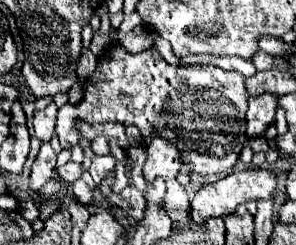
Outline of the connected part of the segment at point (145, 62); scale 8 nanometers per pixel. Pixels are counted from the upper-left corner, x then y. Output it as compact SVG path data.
M115 43L115 45L111 45L111 47L109 47L101 57L99 57L99 61L97 61L97 69L89 75L89 79L87 79L87 83L85 83L85 97L83 97L77 105L63 105L63 107L59 109L59 113L57 113L57 137L59 137L59 143L61 143L63 149L71 149L71 147L75 147L75 145L79 143L79 139L81 139L81 133L79 133L77 127L75 127L75 121L77 121L77 119L79 119L79 121L85 121L85 123L91 123L91 125L95 125L95 123L123 123L123 125L135 125L135 127L139 127L145 145L147 145L149 139L151 139L151 131L157 129L157 133L159 133L163 139L169 139L169 143L177 145L177 149L179 149L179 153L181 153L181 161L183 161L185 165L189 165L189 169L191 169L195 175L213 175L213 173L223 173L223 171L227 171L229 167L233 167L233 165L237 163L239 153L241 153L241 149L245 147L245 139L247 139L247 135L245 135L247 97L249 97L249 95L247 95L247 91L245 91L245 77L243 77L241 73L237 73L237 71L225 71L225 69L221 69L221 67L213 67L213 65L173 67L173 65L169 65L169 63L159 55L157 49L145 49L145 51L141 51L141 53L129 53L123 45Z

